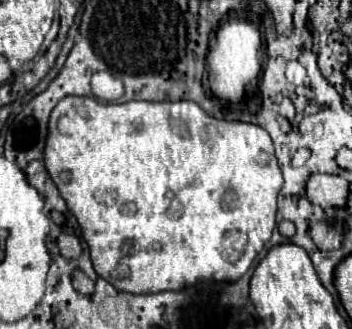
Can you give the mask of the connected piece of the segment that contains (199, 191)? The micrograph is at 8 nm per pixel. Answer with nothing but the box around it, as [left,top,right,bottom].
[43,96,283,294]

